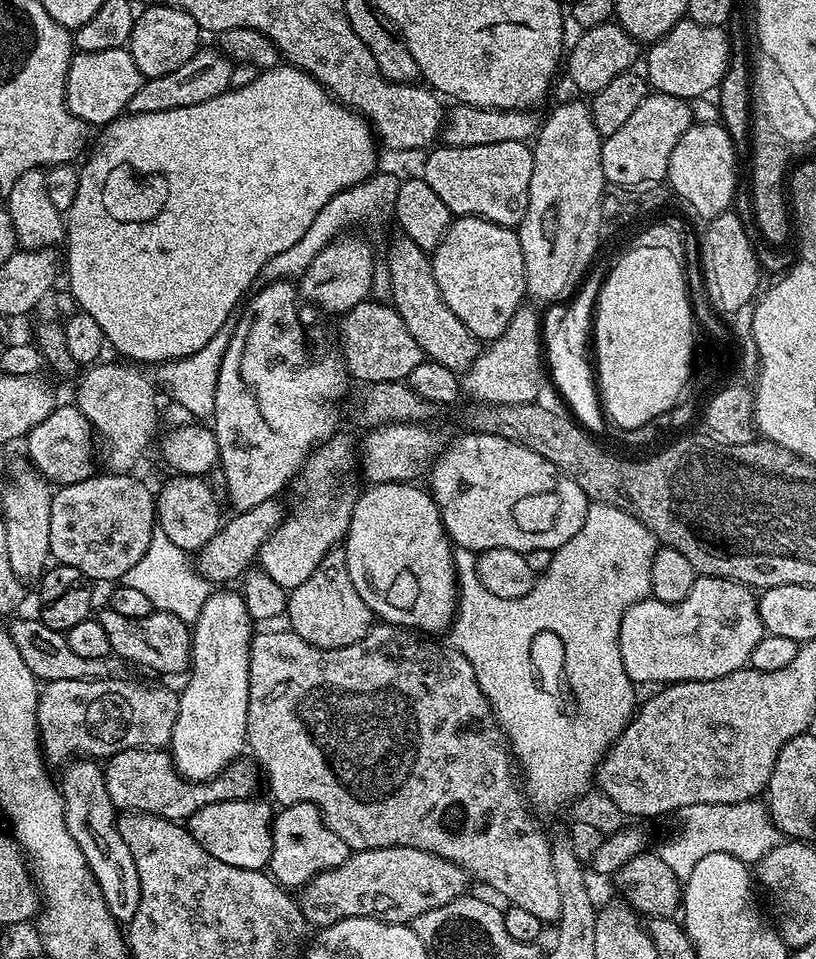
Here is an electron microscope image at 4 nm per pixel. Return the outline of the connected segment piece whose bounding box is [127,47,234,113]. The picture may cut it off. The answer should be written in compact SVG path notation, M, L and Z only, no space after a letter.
M215 47L207 48L195 52L190 62L182 62L178 70L145 79L138 86L134 98L130 98L127 111L133 113L174 110L178 106L194 106L198 102L210 102L210 98L218 98L218 94L229 91L232 88L230 82L230 74L234 67L232 61Z

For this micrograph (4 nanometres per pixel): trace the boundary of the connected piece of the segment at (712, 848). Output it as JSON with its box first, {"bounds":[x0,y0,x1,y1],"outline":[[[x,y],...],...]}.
{"bounds":[658,799,782,878],"outline":[[[759,799],[738,802],[737,804],[718,804],[707,810],[688,810],[683,813],[684,832],[680,832],[658,854],[681,878],[688,877],[706,854],[725,852],[745,864],[755,865],[766,854],[770,854],[781,843],[782,837],[772,825],[768,809]]]}

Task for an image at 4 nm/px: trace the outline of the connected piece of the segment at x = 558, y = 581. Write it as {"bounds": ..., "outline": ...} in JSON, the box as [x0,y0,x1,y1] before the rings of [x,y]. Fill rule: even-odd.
{"bounds":[450,503,658,810],"outline":[[[589,503],[588,513],[582,522],[582,530],[578,530],[578,534],[574,534],[574,538],[570,538],[570,542],[566,542],[562,547],[557,548],[550,558],[550,566],[545,572],[539,573],[536,578],[536,585],[530,590],[530,594],[526,594],[522,598],[498,598],[494,594],[490,594],[490,590],[486,590],[486,586],[482,586],[482,582],[476,573],[476,556],[469,552],[467,548],[456,548],[454,555],[456,558],[456,567],[458,572],[458,603],[456,606],[456,619],[452,621],[450,629],[451,647],[456,648],[470,662],[470,666],[474,666],[474,674],[478,678],[478,686],[482,690],[482,694],[488,699],[491,715],[496,715],[499,727],[502,729],[513,757],[516,759],[517,765],[524,772],[524,789],[531,805],[537,810],[556,810],[568,803],[572,798],[580,797],[591,785],[595,779],[596,770],[604,759],[605,754],[609,751],[614,741],[621,736],[622,730],[628,725],[628,721],[634,715],[634,709],[637,707],[636,700],[637,689],[632,683],[632,679],[626,674],[626,666],[622,666],[622,654],[620,653],[620,627],[622,626],[622,618],[624,612],[631,604],[640,604],[649,599],[651,593],[651,564],[654,562],[655,554],[658,549],[658,541],[652,535],[650,530],[646,530],[646,526],[638,518],[634,518],[630,514],[626,514],[622,510],[618,510],[613,504]],[[539,631],[554,631],[562,638],[562,645],[565,646],[565,673],[566,684],[576,691],[576,700],[574,702],[574,714],[564,714],[560,709],[550,701],[550,698],[540,689],[536,675],[531,666],[530,660],[530,642],[534,639],[534,634]]]}

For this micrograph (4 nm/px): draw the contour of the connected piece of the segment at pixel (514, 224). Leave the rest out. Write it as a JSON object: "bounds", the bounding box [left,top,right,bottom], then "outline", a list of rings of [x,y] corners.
{"bounds":[422,142,534,229],"outline":[[[494,142],[494,146],[462,146],[461,148],[439,147],[433,147],[427,153],[429,156],[424,160],[422,178],[426,186],[430,186],[430,190],[434,190],[438,198],[442,198],[442,202],[446,202],[453,217],[477,216],[503,228],[519,229],[528,209],[530,174],[534,174],[532,148],[525,142]]]}

